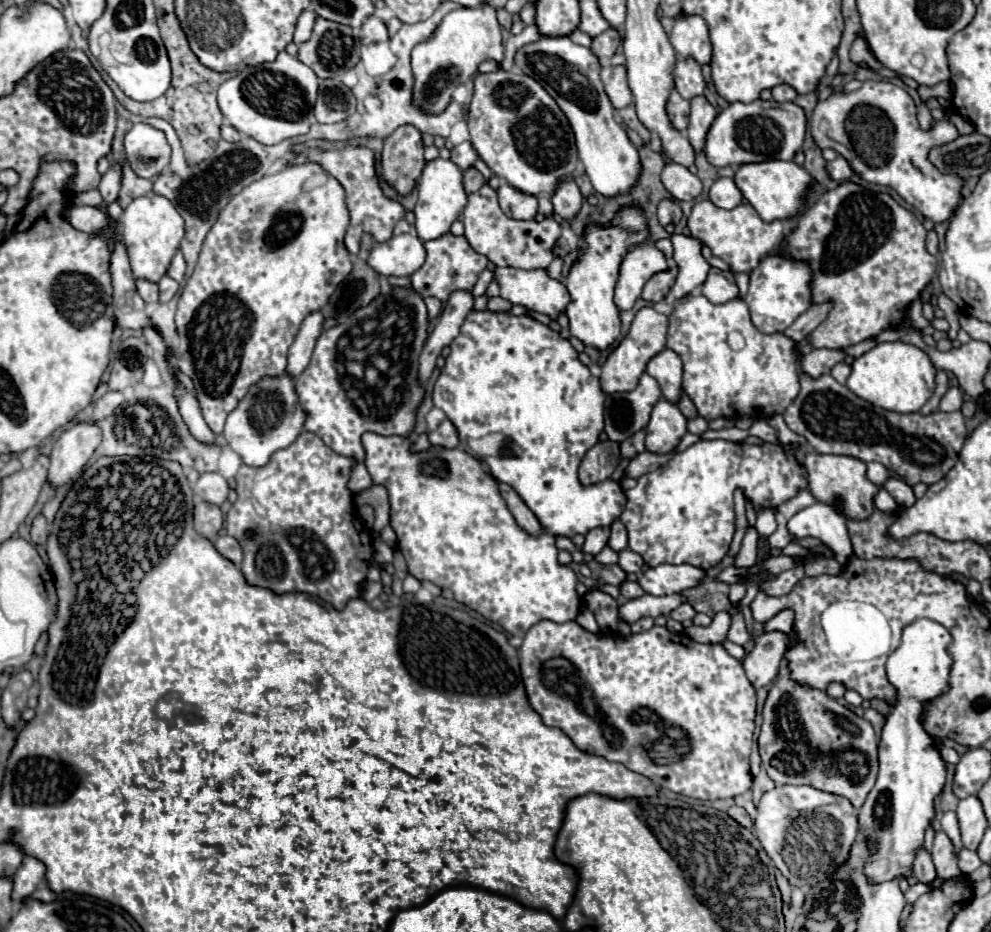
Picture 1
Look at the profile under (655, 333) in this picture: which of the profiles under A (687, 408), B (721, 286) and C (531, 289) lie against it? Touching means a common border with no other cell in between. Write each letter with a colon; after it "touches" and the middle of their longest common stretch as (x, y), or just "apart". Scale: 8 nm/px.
A: apart
B: apart
C: apart

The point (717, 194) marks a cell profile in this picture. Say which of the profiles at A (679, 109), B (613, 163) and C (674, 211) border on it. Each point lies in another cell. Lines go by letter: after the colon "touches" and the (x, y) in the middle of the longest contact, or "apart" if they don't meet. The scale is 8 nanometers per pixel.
A: apart
B: apart
C: apart

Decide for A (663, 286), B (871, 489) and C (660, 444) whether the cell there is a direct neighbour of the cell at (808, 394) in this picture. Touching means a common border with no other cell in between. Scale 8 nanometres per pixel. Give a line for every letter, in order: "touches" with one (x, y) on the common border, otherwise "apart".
A: apart
B: touches (839, 454)
C: apart

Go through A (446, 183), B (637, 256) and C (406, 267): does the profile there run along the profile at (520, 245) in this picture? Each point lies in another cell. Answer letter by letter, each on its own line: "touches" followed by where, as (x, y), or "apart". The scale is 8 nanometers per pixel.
A: touches (465, 204)
B: apart
C: apart

